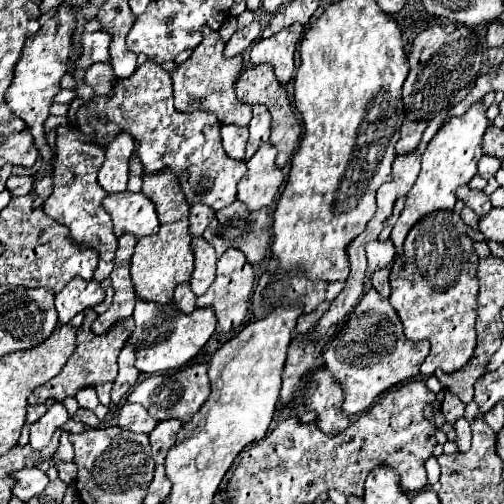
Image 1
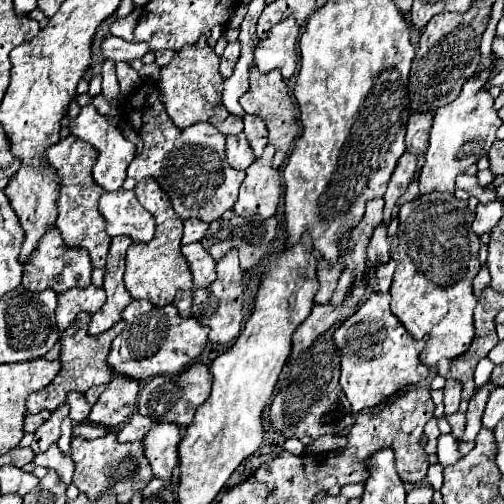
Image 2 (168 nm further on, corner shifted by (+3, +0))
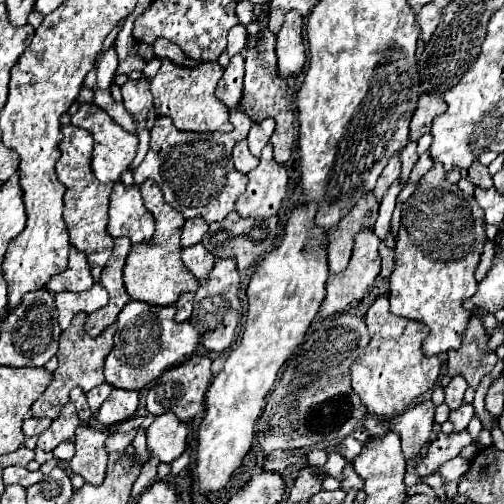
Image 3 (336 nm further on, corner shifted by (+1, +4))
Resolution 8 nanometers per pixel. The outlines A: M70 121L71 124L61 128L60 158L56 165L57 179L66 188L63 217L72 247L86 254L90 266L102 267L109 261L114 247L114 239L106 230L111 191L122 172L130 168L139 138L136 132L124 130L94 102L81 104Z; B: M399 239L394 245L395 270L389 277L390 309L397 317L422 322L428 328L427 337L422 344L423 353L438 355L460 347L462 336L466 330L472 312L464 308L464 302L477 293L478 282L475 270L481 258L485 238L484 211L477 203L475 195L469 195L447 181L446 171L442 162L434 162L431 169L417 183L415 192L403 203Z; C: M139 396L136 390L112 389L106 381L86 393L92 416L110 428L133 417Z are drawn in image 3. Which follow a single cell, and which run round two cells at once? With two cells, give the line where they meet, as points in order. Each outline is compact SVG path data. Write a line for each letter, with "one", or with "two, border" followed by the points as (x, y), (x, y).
A: two, border (70, 124), (84, 129), (92, 138), (90, 170), (93, 175), (99, 181), (113, 183)
B: one
C: two, border (112, 389), (98, 408), (96, 416)

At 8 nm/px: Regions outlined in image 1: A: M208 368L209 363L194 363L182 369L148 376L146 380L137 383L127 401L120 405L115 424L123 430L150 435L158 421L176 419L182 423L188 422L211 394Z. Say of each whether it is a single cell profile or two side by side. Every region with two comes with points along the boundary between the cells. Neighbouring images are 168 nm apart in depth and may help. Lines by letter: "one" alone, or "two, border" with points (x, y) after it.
A: two, border (127, 401), (140, 404), (155, 419), (159, 420)

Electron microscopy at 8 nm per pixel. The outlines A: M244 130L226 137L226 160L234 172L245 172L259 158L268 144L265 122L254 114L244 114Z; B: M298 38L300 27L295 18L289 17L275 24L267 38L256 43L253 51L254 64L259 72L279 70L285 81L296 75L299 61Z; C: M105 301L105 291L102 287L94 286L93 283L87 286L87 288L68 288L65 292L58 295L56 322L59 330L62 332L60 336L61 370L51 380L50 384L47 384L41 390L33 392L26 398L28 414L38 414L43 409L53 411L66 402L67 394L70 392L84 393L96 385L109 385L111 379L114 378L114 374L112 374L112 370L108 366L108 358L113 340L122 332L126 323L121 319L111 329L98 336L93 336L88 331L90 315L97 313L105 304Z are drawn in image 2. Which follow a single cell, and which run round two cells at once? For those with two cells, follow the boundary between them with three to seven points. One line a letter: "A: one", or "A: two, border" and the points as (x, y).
A: two, border (242, 130), (249, 144), (256, 158)
B: one
C: two, border (89, 315), (86, 312), (80, 312), (62, 332)

